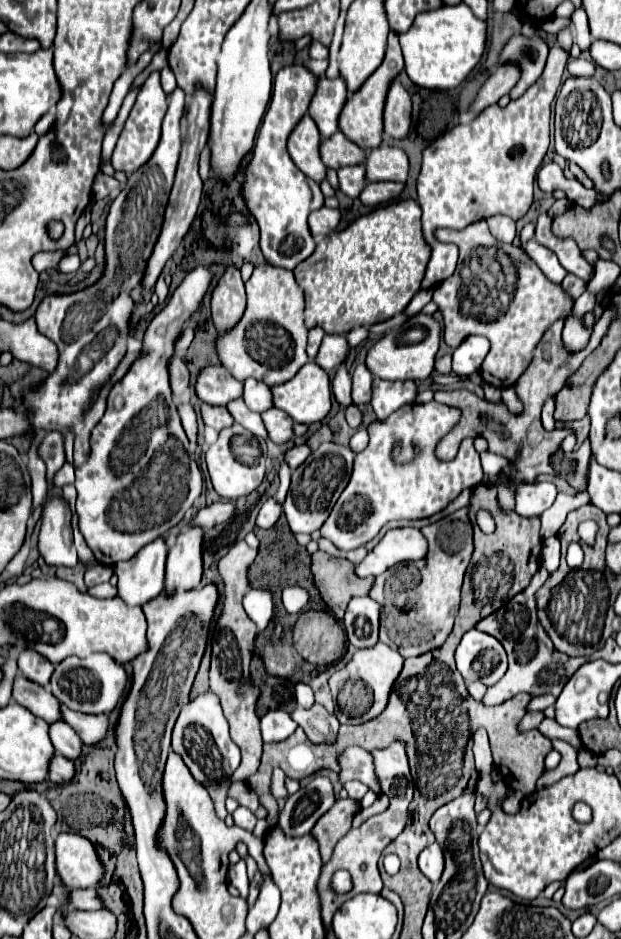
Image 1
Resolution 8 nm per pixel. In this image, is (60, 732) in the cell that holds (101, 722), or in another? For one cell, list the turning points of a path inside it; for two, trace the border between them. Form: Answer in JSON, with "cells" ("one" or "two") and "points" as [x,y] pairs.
{"cells":"two","points":[[63,721],[65,721],[69,726],[71,726],[73,730],[75,730],[75,732],[81,737],[81,740],[84,744]]}

